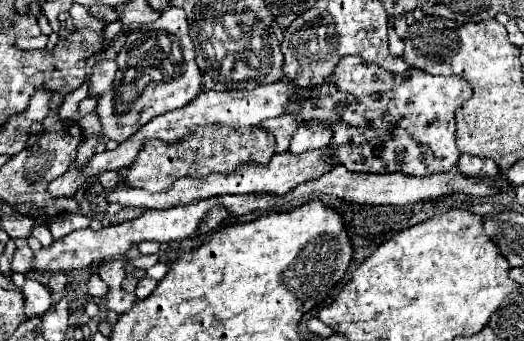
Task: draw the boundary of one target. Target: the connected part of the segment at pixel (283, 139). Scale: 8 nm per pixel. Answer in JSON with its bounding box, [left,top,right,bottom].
[262,116,298,154]

